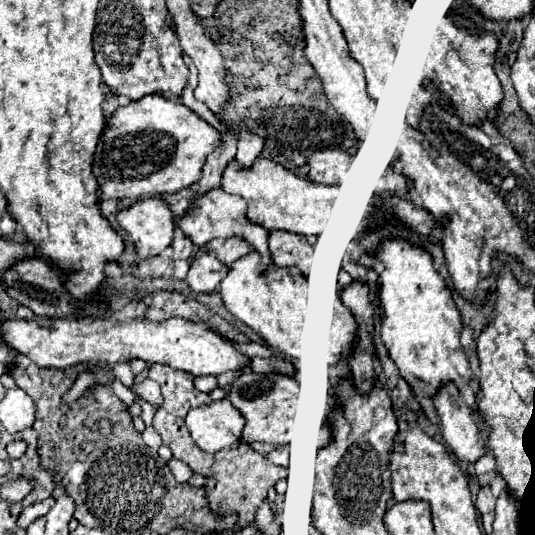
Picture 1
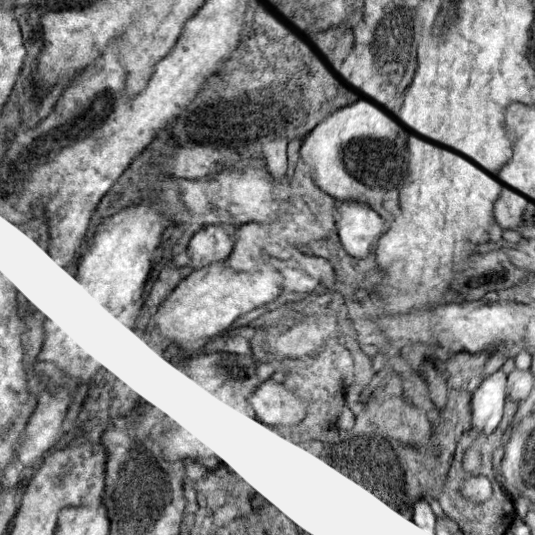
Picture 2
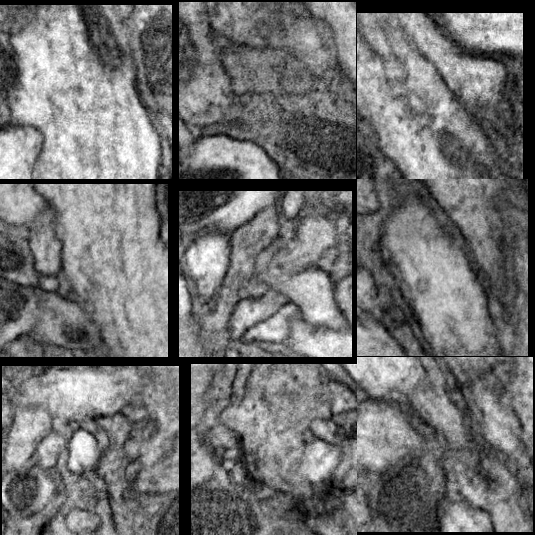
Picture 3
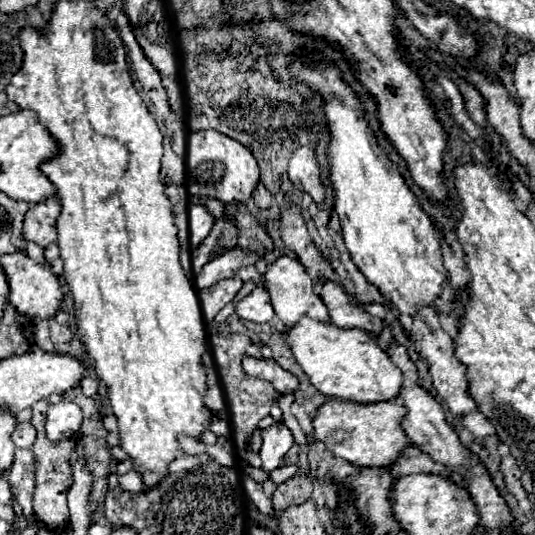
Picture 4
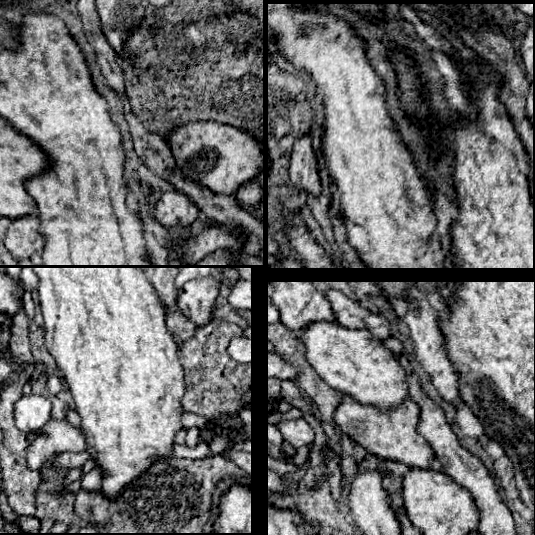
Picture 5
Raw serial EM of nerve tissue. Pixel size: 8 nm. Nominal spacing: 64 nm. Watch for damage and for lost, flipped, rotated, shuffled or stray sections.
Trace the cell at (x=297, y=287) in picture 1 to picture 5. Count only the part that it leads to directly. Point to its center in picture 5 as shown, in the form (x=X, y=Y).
(x=351, y=360)

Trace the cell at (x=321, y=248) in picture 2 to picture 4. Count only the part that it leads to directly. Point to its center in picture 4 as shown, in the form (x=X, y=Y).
(x=248, y=274)

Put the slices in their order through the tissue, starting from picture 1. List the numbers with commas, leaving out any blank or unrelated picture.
1, 2, 3, 4, 5

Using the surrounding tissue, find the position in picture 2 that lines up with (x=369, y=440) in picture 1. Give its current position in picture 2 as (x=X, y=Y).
(x=129, y=447)

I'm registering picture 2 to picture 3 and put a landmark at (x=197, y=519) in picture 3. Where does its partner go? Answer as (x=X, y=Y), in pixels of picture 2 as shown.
(x=379, y=470)

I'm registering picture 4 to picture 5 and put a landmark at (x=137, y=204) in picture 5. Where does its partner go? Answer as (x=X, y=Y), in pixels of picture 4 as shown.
(x=170, y=207)

